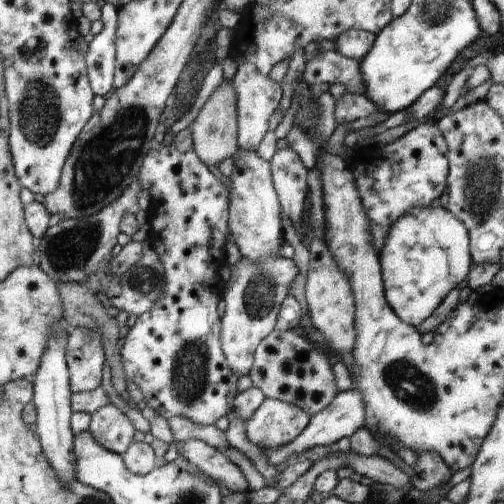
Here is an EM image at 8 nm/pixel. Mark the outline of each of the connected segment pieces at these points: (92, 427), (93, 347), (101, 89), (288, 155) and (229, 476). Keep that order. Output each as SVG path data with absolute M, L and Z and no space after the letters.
M112 403L91 415L88 432L105 450L120 456L126 453L136 434L131 421Z
M83 327L68 333L67 366L74 393L90 393L100 387L104 364L101 337L95 331Z
M106 3L101 8L102 32L86 48L86 66L94 95L105 98L114 91L117 70L117 24L119 8Z
M289 147L277 150L269 162L274 172L275 188L279 192L280 203L283 204L283 212L301 231L304 202L309 190L309 172L298 154Z
M189 439L175 443L182 456L198 467L200 471L223 485L227 492L249 492L249 483L246 481L244 474L235 463L228 460L216 448L206 445L199 439Z

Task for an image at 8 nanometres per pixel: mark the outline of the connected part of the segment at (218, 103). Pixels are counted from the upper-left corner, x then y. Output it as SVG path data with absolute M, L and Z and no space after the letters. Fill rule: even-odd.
M231 80L224 82L215 90L190 126L193 152L196 152L207 166L216 167L224 158L234 158L238 151L238 126L236 126L236 92Z

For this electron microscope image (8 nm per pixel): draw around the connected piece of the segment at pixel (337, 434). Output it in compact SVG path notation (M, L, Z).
M356 386L354 389L340 392L335 398L335 401L332 402L332 406L315 417L311 417L310 425L300 434L300 437L296 438L290 445L272 451L268 451L267 449L262 450L268 456L270 464L280 466L280 464L285 464L286 461L296 459L301 453L313 447L335 446L340 439L344 437L350 439L358 429L363 428L367 424L367 410L365 410L365 408L363 392L357 389Z

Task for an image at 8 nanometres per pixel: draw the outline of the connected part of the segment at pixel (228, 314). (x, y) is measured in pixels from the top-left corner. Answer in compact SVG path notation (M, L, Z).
M269 257L262 263L252 263L243 258L231 267L232 276L223 284L220 296L226 301L223 317L222 348L228 367L232 366L238 378L250 374L255 361L255 351L260 342L274 332L276 322L288 291L299 274L297 264L288 257Z

